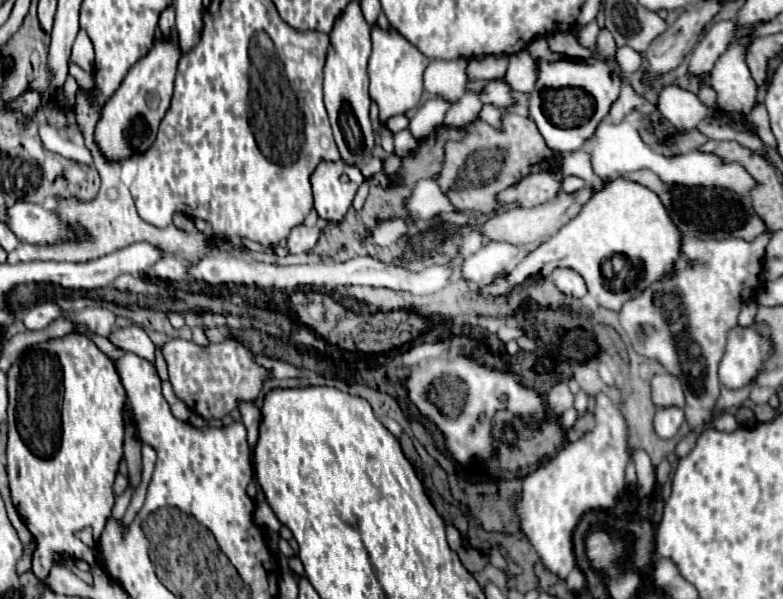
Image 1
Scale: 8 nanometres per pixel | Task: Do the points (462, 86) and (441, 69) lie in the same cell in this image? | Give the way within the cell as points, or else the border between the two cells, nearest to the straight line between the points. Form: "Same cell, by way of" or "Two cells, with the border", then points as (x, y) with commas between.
Same cell, by way of (450, 81)

